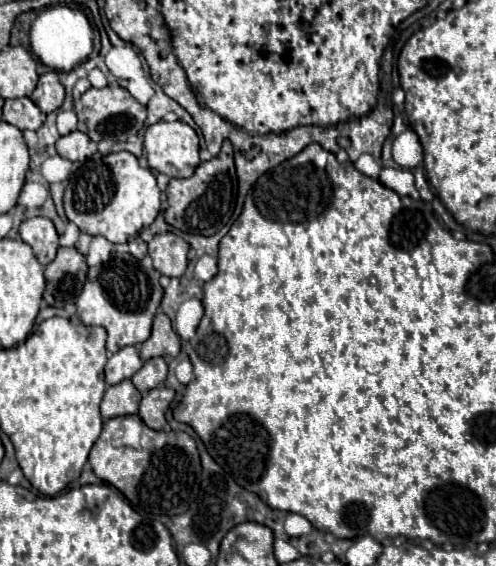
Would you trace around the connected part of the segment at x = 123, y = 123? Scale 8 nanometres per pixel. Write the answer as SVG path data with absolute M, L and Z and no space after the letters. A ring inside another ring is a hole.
M110 83L102 89L88 89L82 97L74 103L74 111L78 115L78 131L86 133L92 141L124 141L130 135L136 135L146 121L146 107L138 103L124 87L118 83Z

